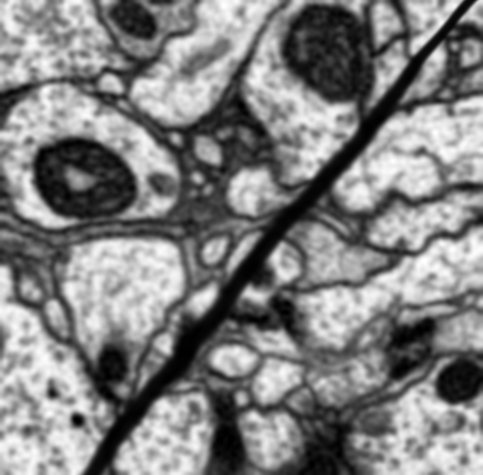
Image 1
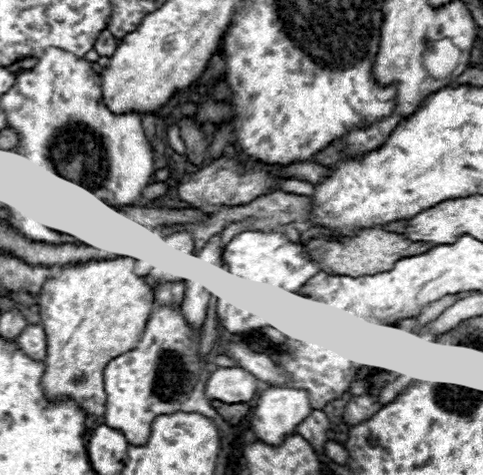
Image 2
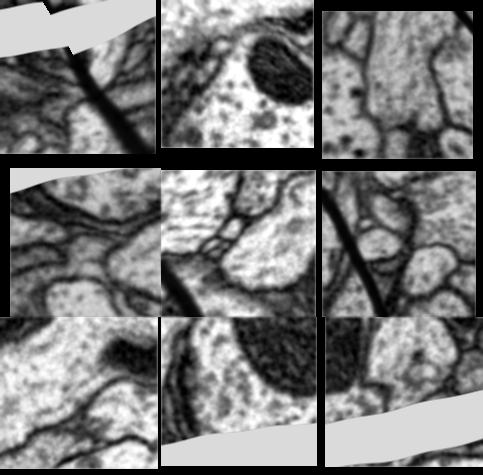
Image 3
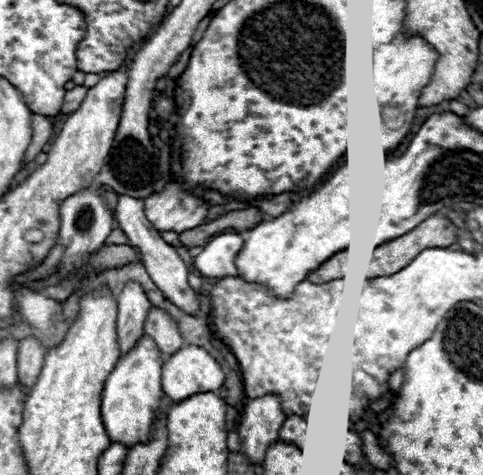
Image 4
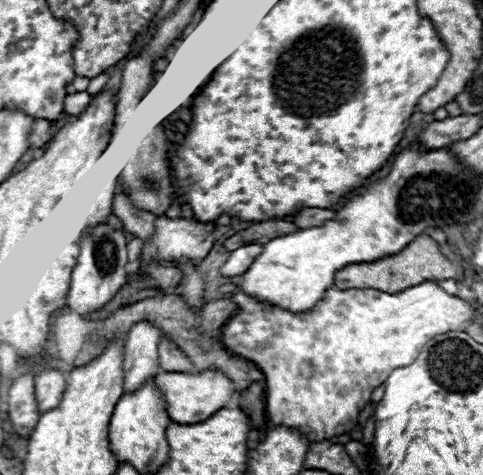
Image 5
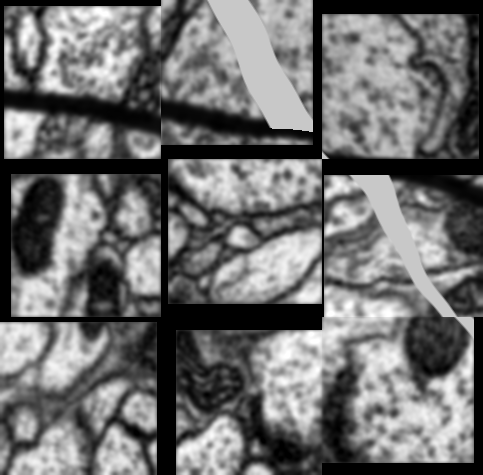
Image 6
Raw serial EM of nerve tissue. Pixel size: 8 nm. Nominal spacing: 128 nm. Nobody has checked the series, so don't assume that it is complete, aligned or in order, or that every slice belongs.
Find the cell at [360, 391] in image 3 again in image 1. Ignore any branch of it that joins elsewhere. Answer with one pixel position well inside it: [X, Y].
[304, 87]

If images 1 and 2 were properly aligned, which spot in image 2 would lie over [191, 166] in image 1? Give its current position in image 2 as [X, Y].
[169, 140]

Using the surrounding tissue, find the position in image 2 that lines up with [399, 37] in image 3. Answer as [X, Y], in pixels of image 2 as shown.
[74, 356]

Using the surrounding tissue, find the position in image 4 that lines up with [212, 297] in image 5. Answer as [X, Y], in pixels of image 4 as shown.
[191, 287]

